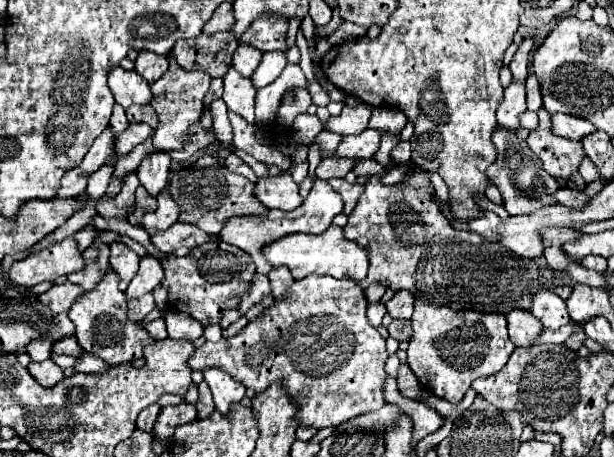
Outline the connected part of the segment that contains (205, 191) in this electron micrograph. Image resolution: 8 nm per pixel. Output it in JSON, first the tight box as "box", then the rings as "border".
{"box":[168,155,268,235],"border":[[[202,155],[196,163],[190,167],[184,167],[176,171],[168,183],[170,195],[180,205],[180,217],[178,221],[198,225],[206,233],[218,235],[222,225],[230,217],[242,217],[242,215],[266,215],[268,209],[264,205],[258,205],[254,201],[254,183],[250,183],[246,177],[232,173],[218,161],[218,157]]]}

